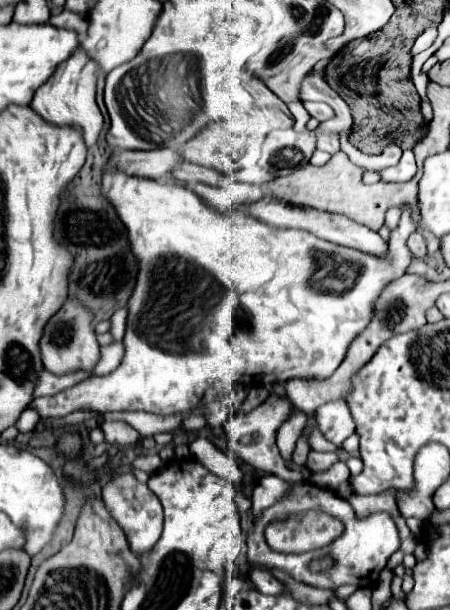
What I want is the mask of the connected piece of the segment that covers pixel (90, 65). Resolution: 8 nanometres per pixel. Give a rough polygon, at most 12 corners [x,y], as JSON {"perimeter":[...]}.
{"perimeter":[[79,47],[37,89],[31,107],[79,125],[87,147],[103,127],[99,65]]}

